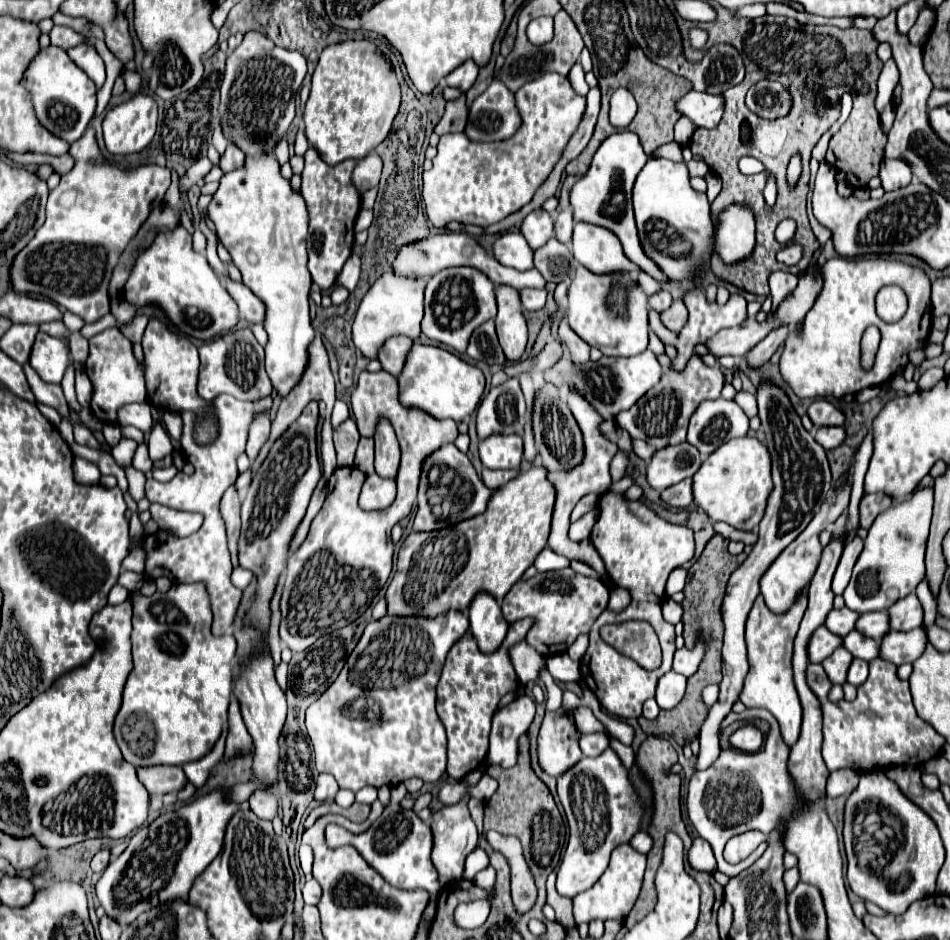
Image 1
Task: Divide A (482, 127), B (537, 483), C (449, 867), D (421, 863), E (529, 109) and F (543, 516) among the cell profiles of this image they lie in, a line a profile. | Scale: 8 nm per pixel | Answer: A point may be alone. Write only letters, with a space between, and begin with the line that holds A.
A
B F
C
D
E

